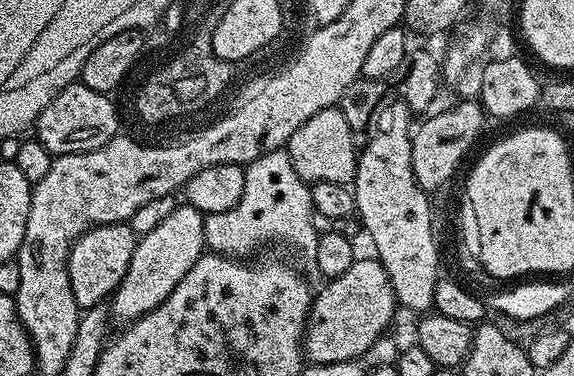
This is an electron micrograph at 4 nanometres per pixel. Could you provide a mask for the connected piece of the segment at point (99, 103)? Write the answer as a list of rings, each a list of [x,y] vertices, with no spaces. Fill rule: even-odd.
[[[75,83],[64,87],[36,122],[36,140],[51,155],[64,153],[87,153],[96,151],[96,147],[104,147],[113,137],[119,136],[118,109],[110,102],[111,98],[100,91],[92,91],[92,87]]]

